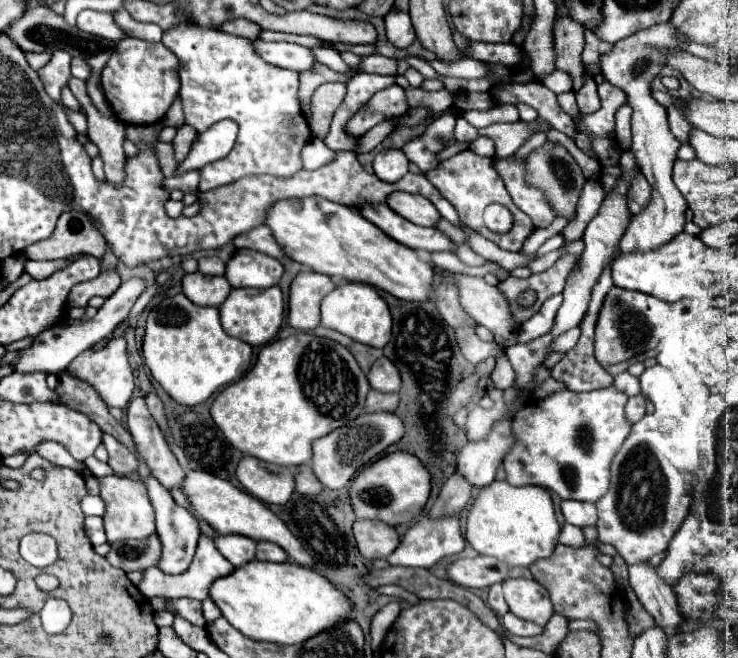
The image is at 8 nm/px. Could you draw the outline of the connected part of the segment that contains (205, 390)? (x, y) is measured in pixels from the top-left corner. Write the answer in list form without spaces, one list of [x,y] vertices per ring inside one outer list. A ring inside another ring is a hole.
[[[176,294],[172,298],[164,298],[154,310],[150,310],[142,356],[152,378],[170,394],[170,398],[184,406],[196,406],[206,402],[218,388],[248,372],[252,346],[222,330],[218,308],[196,306],[186,296]]]

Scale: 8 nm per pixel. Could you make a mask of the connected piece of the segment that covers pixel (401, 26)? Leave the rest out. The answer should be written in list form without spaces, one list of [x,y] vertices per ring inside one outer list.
[[[392,8],[384,16],[384,22],[386,22],[386,36],[388,36],[388,40],[394,46],[408,48],[414,42],[416,32],[412,28],[412,22],[410,22],[408,12],[396,12],[396,8]]]

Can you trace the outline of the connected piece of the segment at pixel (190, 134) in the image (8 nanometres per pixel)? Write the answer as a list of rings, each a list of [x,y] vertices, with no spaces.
[[[184,124],[182,128],[178,128],[178,134],[174,138],[174,148],[176,148],[176,160],[178,162],[182,162],[188,156],[190,146],[192,146],[192,142],[194,142],[196,136],[198,136],[198,132],[192,126]]]

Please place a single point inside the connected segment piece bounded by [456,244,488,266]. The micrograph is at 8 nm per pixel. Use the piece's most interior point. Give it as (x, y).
(465, 253)

